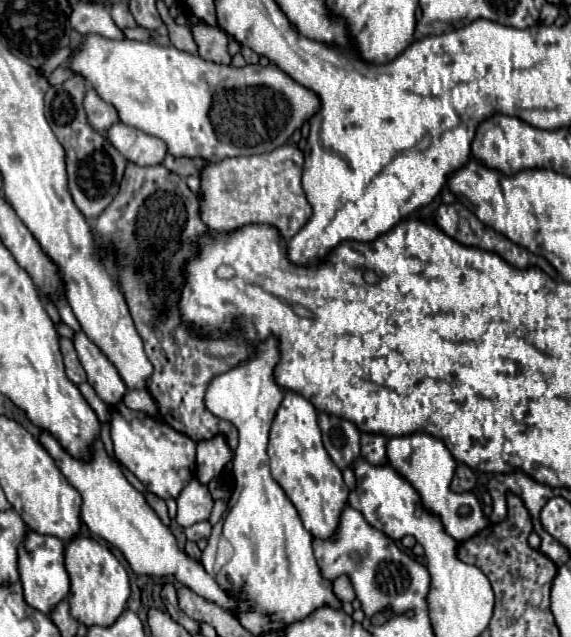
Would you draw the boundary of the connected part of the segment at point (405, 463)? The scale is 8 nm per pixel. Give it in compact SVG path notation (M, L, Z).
M430 434L396 436L388 442L388 460L390 466L416 488L426 510L440 516L446 532L454 540L464 542L488 526L488 518L482 514L480 502L474 496L474 492L460 494L450 490L450 482L456 472L456 460L452 458L450 450L444 446L444 442L440 442L438 438L432 438Z

